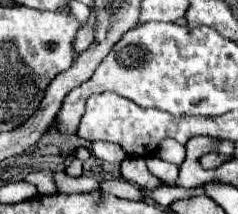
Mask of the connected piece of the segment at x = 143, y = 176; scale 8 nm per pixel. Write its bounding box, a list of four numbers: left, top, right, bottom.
[122,156,162,196]

